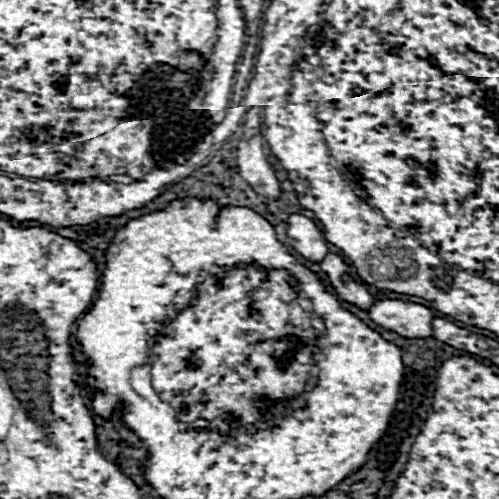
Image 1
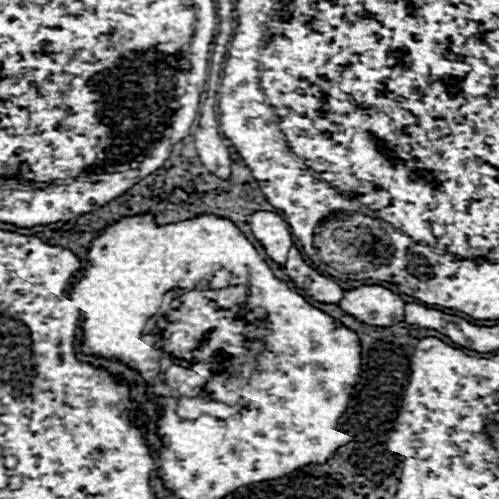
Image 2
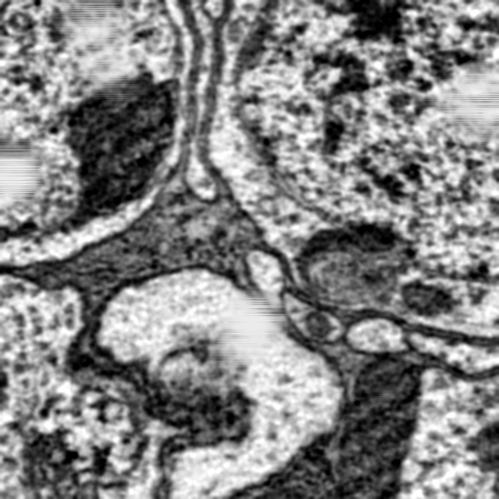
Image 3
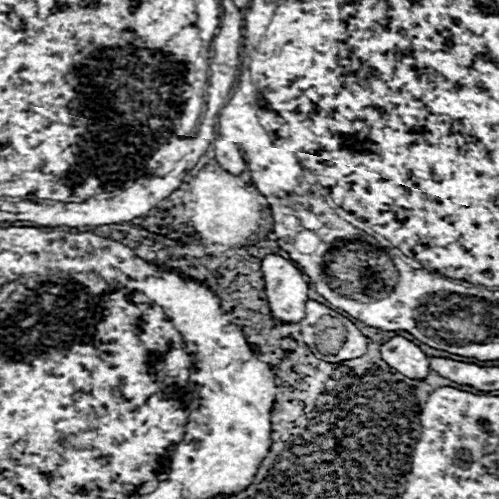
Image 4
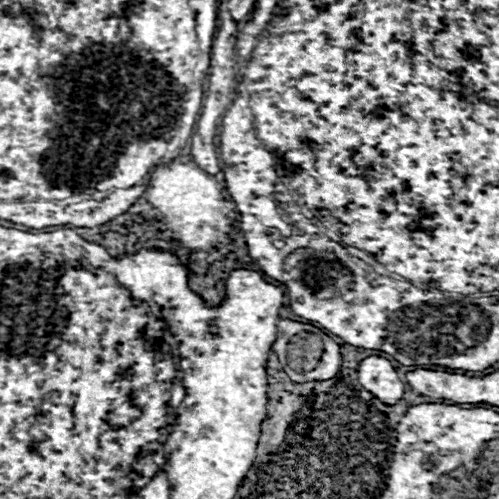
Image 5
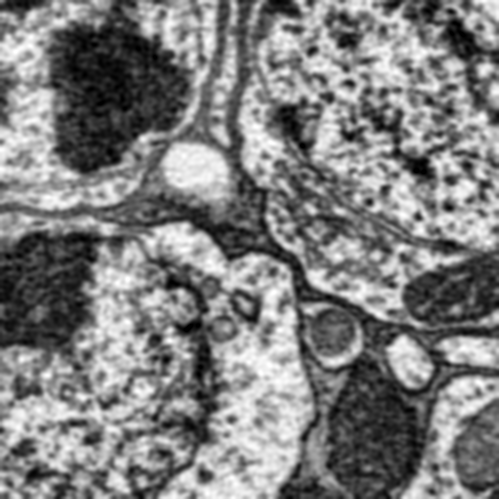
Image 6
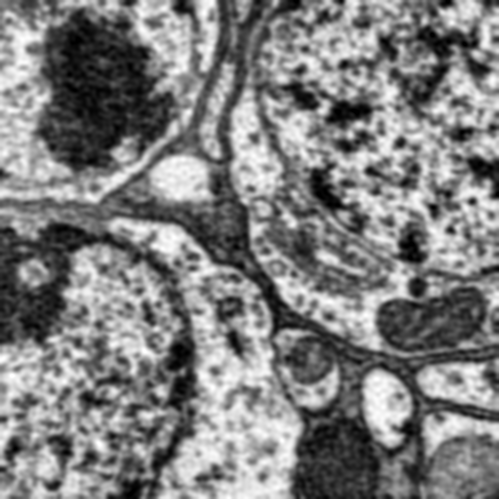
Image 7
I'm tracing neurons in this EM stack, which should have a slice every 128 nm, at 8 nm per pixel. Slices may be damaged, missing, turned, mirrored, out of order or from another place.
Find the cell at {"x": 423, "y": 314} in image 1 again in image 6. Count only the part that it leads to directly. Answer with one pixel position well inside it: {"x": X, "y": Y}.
{"x": 413, "y": 367}

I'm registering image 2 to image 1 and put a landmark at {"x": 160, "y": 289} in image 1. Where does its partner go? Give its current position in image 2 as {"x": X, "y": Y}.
{"x": 129, "y": 285}

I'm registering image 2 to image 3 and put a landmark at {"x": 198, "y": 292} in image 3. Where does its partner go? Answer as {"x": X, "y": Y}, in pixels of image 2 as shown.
{"x": 201, "y": 256}

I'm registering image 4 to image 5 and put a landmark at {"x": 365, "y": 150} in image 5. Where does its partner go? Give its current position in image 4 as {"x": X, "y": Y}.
{"x": 369, "y": 137}

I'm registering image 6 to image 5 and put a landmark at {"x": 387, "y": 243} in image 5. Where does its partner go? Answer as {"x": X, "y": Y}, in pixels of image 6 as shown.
{"x": 404, "y": 210}

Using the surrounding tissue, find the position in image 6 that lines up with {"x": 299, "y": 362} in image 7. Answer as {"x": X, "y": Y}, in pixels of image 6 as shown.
{"x": 324, "y": 343}

